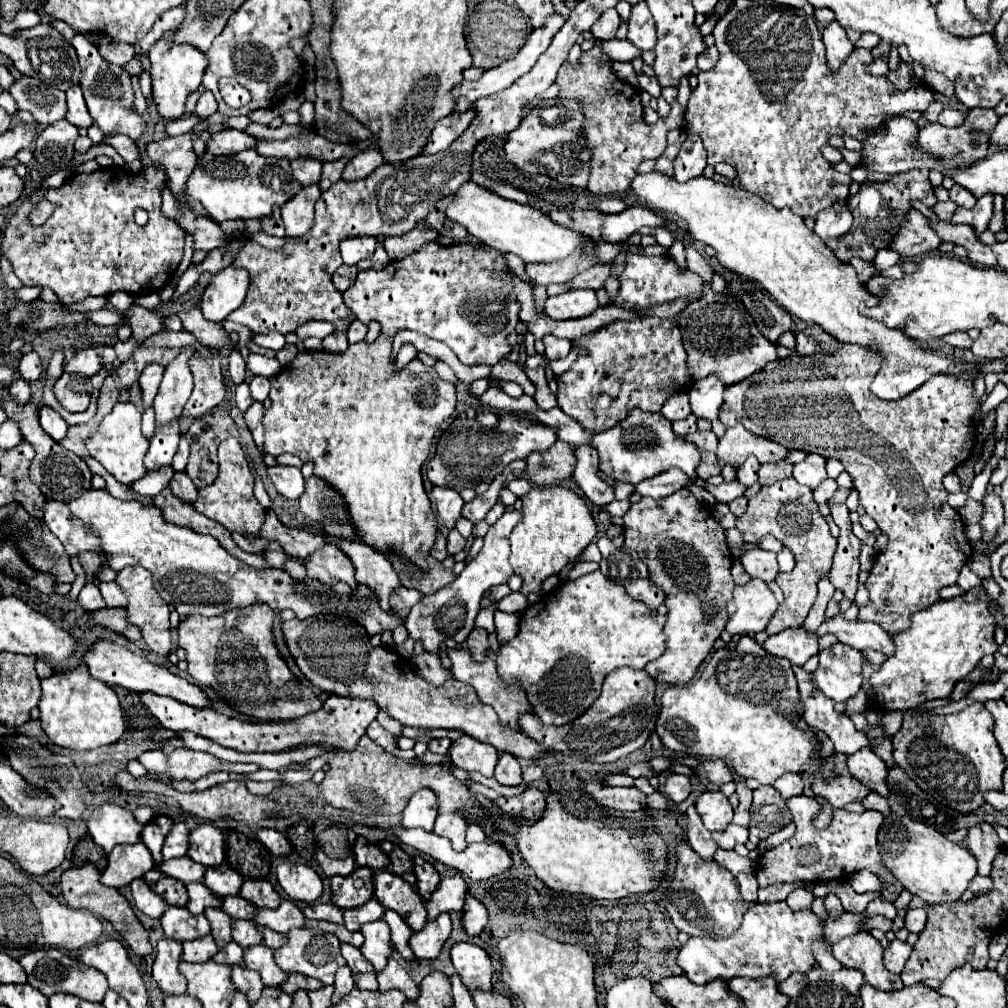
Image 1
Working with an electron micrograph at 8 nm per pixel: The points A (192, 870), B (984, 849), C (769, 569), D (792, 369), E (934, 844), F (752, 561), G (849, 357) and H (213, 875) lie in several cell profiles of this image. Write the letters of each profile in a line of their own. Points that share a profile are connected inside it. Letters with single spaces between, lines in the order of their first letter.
A
B
C F
D G
E
H

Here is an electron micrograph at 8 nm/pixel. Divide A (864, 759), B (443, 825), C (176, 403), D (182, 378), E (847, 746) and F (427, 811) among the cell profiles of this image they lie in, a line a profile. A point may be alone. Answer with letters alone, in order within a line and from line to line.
A
B
C D
E
F

